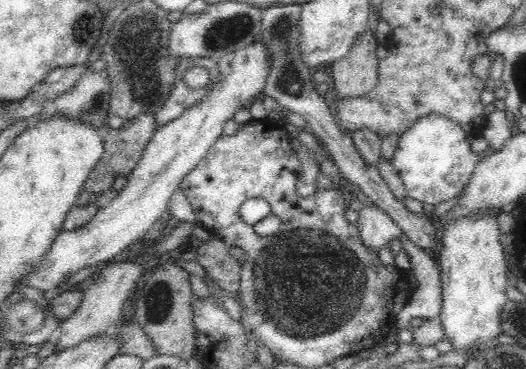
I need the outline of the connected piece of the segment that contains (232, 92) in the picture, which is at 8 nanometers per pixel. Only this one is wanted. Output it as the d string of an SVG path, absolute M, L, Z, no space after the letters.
M260 41L225 53L217 60L221 80L210 85L196 105L186 109L180 117L159 127L150 138L140 161L126 176L126 184L114 198L103 202L94 217L87 224L72 231L61 231L52 242L39 266L21 283L45 292L57 287L66 277L86 265L103 265L108 259L128 249L143 239L154 223L167 211L172 193L179 189L184 175L196 164L222 135L222 128L234 111L250 106L251 101L263 96L264 79L268 73L266 48Z

